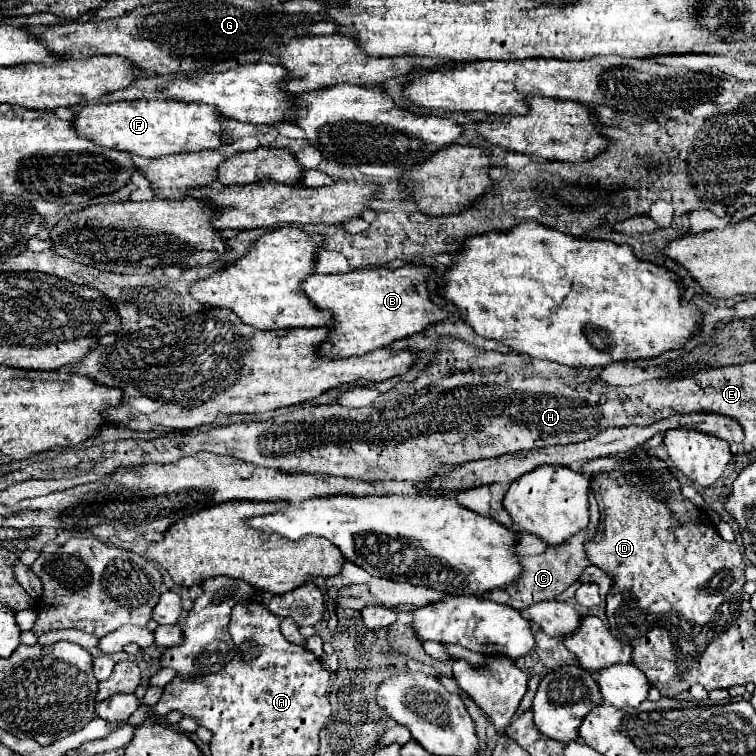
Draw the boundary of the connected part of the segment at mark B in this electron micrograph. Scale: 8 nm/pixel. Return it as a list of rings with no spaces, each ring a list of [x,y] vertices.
[[[409,263],[397,269],[375,267],[339,275],[309,275],[301,285],[305,295],[319,311],[331,313],[331,323],[325,325],[329,335],[319,345],[319,355],[329,359],[365,355],[447,319],[447,311],[429,299],[425,285],[425,275],[429,273],[429,267]]]

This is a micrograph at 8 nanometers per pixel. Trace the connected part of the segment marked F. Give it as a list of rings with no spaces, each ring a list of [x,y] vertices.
[[[137,99],[119,103],[99,103],[83,105],[75,111],[71,125],[75,133],[95,145],[117,149],[147,159],[173,155],[183,151],[203,151],[219,149],[221,143],[221,123],[219,113],[211,105],[203,103],[181,103],[181,101],[161,101],[161,99]]]

